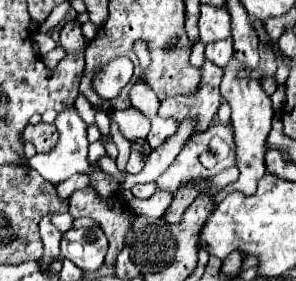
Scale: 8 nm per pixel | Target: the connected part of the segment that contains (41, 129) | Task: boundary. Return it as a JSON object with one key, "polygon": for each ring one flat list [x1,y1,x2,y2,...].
{"polygon":[[28,124,24,134,22,134,22,140,28,140,36,146,36,152,48,152,56,146,58,142,58,134,56,134,56,126,54,124]]}

